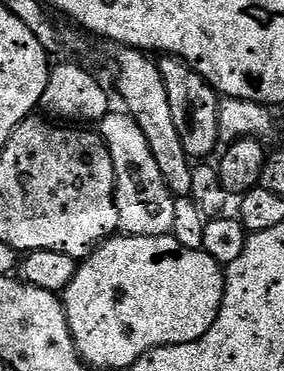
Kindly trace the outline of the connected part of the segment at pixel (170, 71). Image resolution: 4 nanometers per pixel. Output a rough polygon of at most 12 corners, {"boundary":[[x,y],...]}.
{"boundary":[[177,56],[158,69],[191,161],[219,151],[222,100]]}

